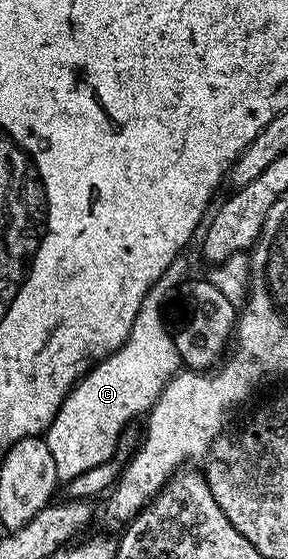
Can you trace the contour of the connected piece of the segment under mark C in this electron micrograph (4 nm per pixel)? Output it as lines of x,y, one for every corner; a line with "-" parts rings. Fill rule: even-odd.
184,255
174,258
170,267
162,271
150,291
146,291
126,343
103,361
93,364
69,391
58,415
48,424
43,438
50,447
58,482
77,479
78,475
94,471
99,464
113,460
117,456
116,444
120,441
120,432
139,413
140,416
147,414
168,381
181,368
175,336
171,332
168,334
168,325
164,322
164,308
175,295
176,288
184,280
189,280
188,272
192,265
186,258

